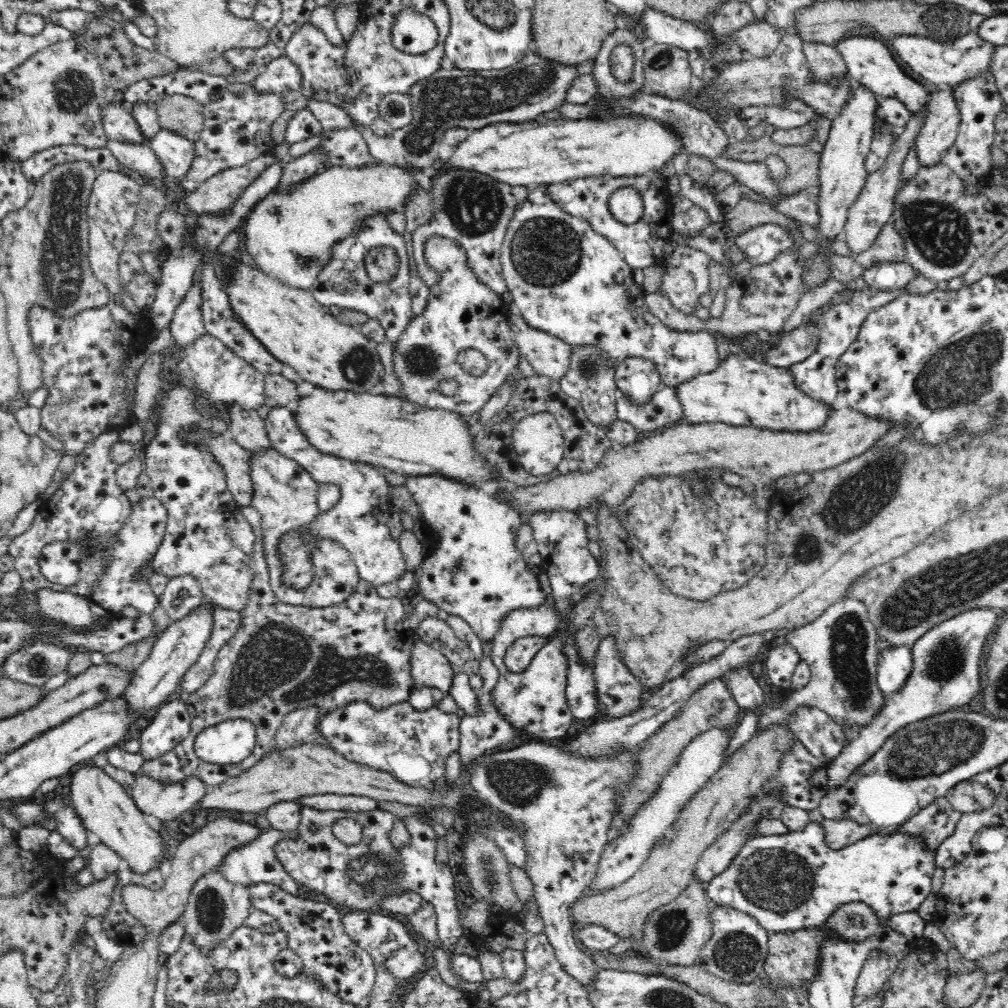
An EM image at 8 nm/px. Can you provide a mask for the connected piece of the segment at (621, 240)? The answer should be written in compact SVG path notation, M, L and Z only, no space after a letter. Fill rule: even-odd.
M650 171L637 177L591 176L565 183L546 185L546 195L562 211L588 221L596 233L604 236L623 255L625 262L633 270L648 268L660 263L662 244L670 239L671 228L670 213L664 209L663 205L663 203L667 203L668 191L662 174ZM622 187L630 187L638 191L642 197L642 205L644 205L642 218L631 225L618 222L608 211L608 198L617 188Z

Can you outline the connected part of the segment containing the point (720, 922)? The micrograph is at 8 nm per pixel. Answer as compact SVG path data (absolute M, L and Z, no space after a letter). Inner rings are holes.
M711 906L713 933L710 940L701 948L696 964L715 977L736 984L750 984L765 976L764 963L769 951L769 932L747 912L730 906Z

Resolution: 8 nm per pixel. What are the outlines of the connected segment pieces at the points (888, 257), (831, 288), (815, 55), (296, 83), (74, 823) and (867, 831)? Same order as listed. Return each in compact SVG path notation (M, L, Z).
M892 220L888 221L880 235L872 244L872 248L855 256L856 262L864 269L868 269L874 265L886 262L906 262L904 241L894 228Z
M834 279L830 282L826 282L822 287L816 287L811 291L804 293L801 296L799 304L792 312L790 319L784 323L783 332L788 332L792 328L800 326L806 320L810 319L814 312L817 312L821 307L824 307L840 290L844 289L844 286Z
M803 42L802 53L817 80L844 78L849 72L843 56L835 45L816 42Z
M278 57L260 70L251 84L258 93L282 92L284 88L296 90L302 84L300 74L300 69L288 57Z
M60 797L46 802L46 808L55 814L56 832L66 839L68 845L76 847L78 852L88 846L86 828L74 808L65 804Z
M824 819L820 825L824 833L823 842L835 851L872 835L872 829L874 829L869 825L859 825L850 819L843 821Z

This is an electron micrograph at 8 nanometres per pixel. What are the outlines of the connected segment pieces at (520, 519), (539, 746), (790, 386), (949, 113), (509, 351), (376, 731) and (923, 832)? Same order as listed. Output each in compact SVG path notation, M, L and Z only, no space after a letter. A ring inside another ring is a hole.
M438 475L407 477L404 485L418 505L421 521L430 527L429 535L424 540L427 555L420 565L420 574L416 576L418 591L424 599L435 604L438 610L460 616L483 641L491 641L496 636L509 612L549 603L538 578L530 573L522 553L514 545L516 532L525 520L523 513L482 489L466 487L458 481Z
M536 740L533 743L528 743L524 746L518 746L512 750L499 751L490 756L480 756L474 760L474 763L470 768L470 785L472 789L480 796L480 799L484 800L494 808L505 814L510 820L513 820L515 824L523 826L525 828L525 833L523 834L523 843L528 849L528 870L525 872L530 876L534 885L534 896L537 905L539 906L539 911L541 912L541 917L545 923L545 935L548 940L552 943L553 949L555 950L556 958L560 961L560 964L564 967L564 970L578 983L584 985L584 987L589 988L593 985L595 981L595 976L600 968L593 961L589 953L583 952L576 944L577 938L573 936L573 925L574 920L571 919L571 912L569 908L572 907L572 903L584 894L585 889L590 886L590 882L594 880L596 872L598 869L598 862L600 861L604 847L610 842L610 822L612 821L612 814L614 814L615 806L615 789L622 787L625 783L628 783L634 776L635 764L633 764L633 759L635 758L635 751L626 752L626 754L618 754L614 760L583 760L582 758L575 758L570 754L567 754L564 750L566 744L561 744L560 742L545 742L542 740Z
M730 354L710 374L692 378L675 390L682 403L683 416L689 422L724 423L731 427L756 427L780 432L812 432L818 430L834 410L831 404L816 400L796 387L790 370L772 367Z
M938 89L931 92L926 110L924 124L915 142L919 164L932 166L940 161L942 152L955 143L959 133L961 114L953 89Z
M438 235L432 236L425 242L424 257L428 261L431 270L439 276L440 281L430 288L426 309L422 316L416 316L404 329L400 340L393 345L394 373L402 381L402 391L397 396L428 408L441 408L457 412L468 417L478 412L490 400L494 391L498 391L504 384L507 384L513 377L521 380L521 373L518 367L521 354L519 348L512 341L513 333L509 328L508 304L505 303L502 293L492 291L486 284L478 281L476 273L468 267L468 255L460 247L458 241L446 239ZM467 348L480 350L487 358L488 371L480 378L470 376L458 364L458 354ZM454 380L458 382L458 394L446 396L442 394L442 382Z
M354 701L324 716L320 721L320 733L330 740L334 752L347 760L388 772L408 787L426 787L436 783L445 774L448 756L459 751L460 721L456 713L446 713L436 703L425 711L415 709L408 701L378 710L364 701Z
M945 797L938 798L910 817L899 831L923 838L927 848L937 851L939 844L954 832L957 822L962 820L961 815Z

